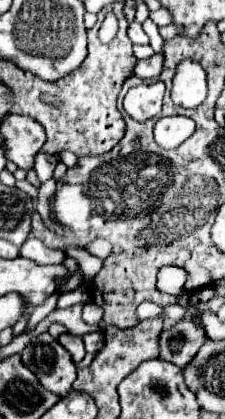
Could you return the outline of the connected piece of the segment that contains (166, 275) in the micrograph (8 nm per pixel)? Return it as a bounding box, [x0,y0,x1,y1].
[156,265,198,307]

